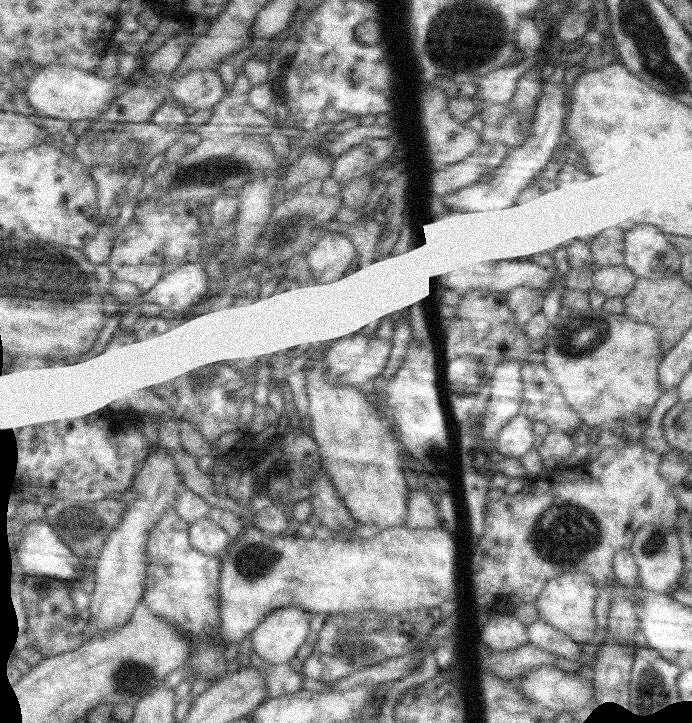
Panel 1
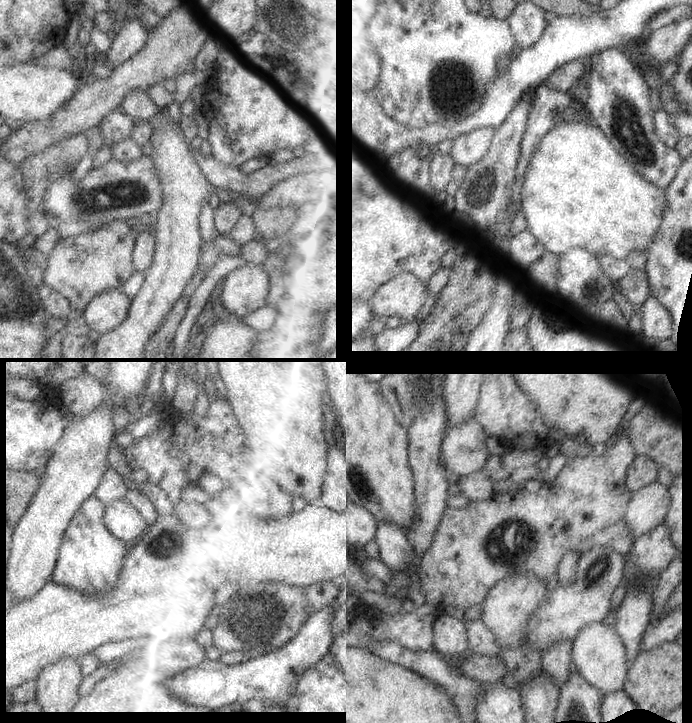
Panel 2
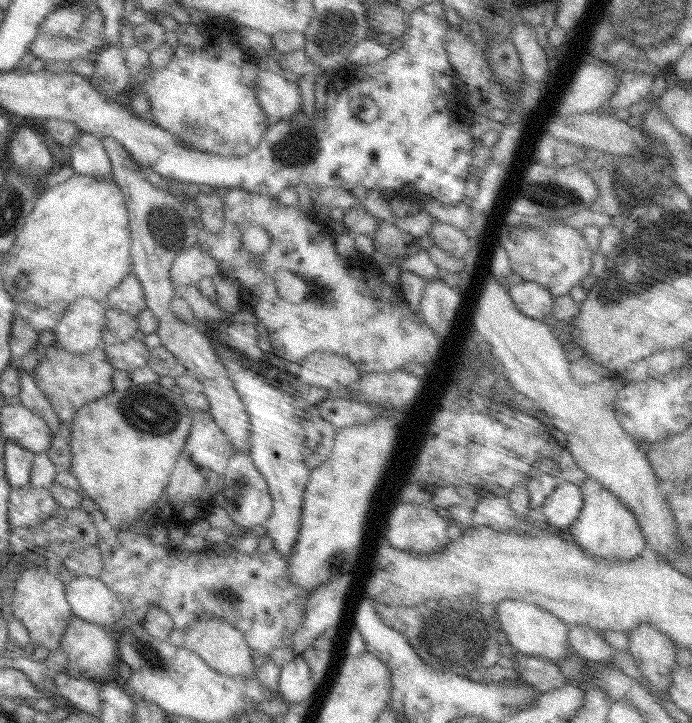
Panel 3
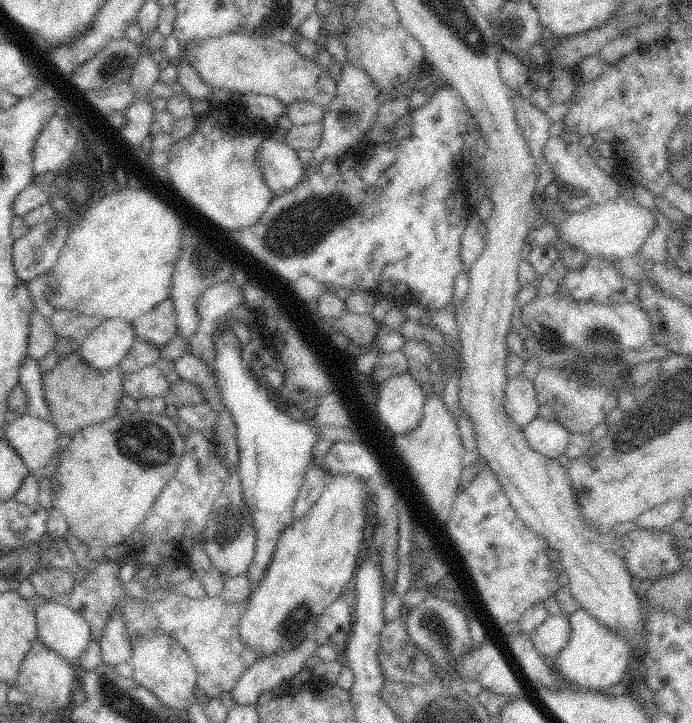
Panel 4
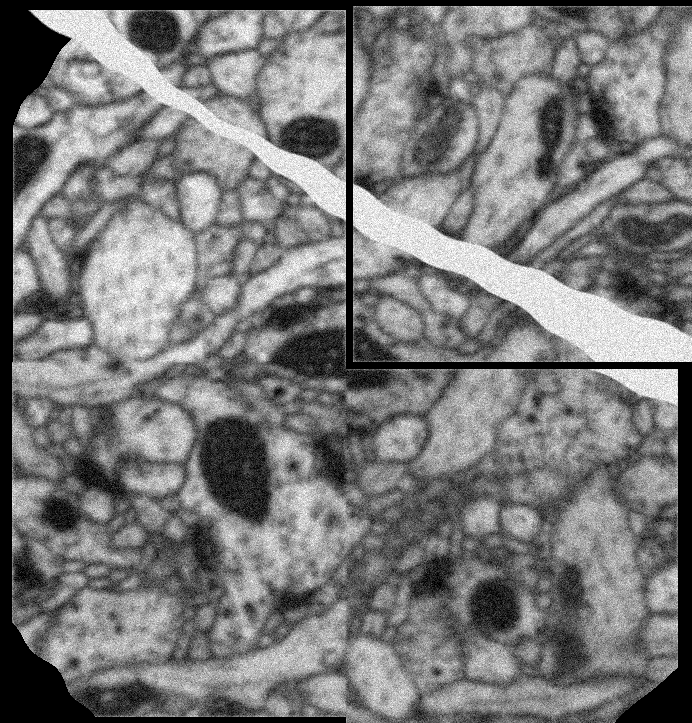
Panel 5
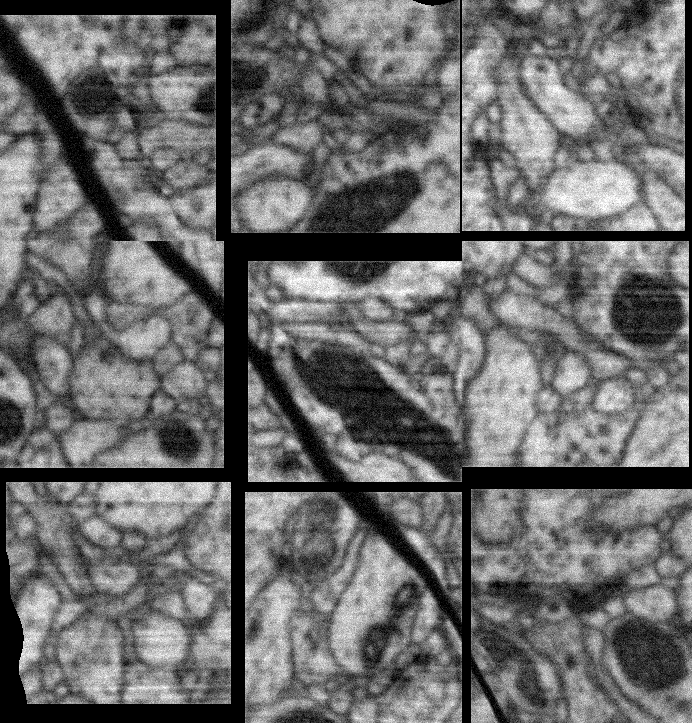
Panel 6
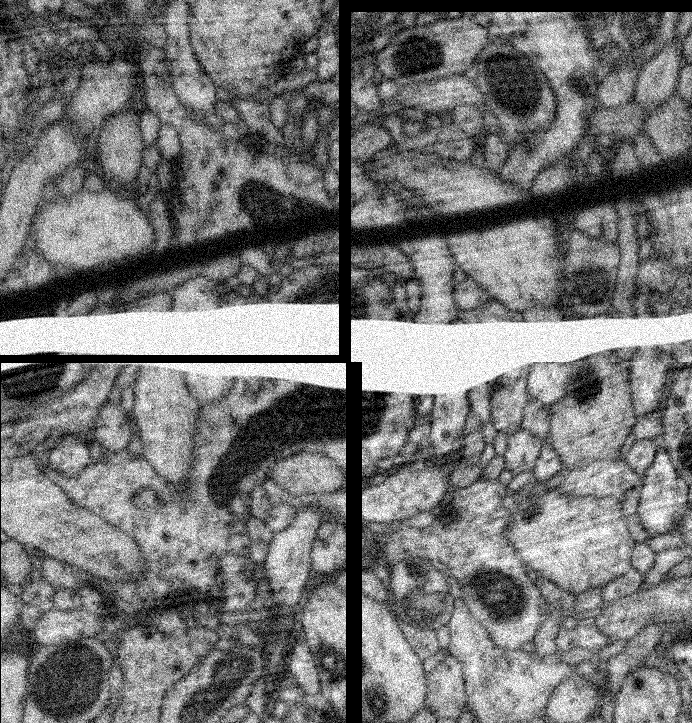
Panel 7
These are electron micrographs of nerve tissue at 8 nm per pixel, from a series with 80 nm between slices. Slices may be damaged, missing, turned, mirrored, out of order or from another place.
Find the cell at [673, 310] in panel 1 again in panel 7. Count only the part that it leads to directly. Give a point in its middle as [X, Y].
[594, 416]

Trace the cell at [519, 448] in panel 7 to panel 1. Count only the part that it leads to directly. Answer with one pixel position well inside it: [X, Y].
[613, 282]

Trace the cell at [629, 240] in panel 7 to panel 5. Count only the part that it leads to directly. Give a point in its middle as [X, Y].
[140, 157]

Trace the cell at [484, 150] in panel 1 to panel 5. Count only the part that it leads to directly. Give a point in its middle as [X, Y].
[222, 294]

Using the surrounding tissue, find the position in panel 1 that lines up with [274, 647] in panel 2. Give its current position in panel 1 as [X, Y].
[378, 673]

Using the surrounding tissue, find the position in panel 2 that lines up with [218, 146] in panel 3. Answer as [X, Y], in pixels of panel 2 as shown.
[426, 107]

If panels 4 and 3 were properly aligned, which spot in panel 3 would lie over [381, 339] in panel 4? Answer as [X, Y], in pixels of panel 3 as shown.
[405, 241]

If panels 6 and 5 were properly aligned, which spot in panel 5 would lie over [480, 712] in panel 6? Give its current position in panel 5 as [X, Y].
[685, 138]

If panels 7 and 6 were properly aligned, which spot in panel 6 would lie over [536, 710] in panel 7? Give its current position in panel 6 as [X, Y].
[209, 649]

